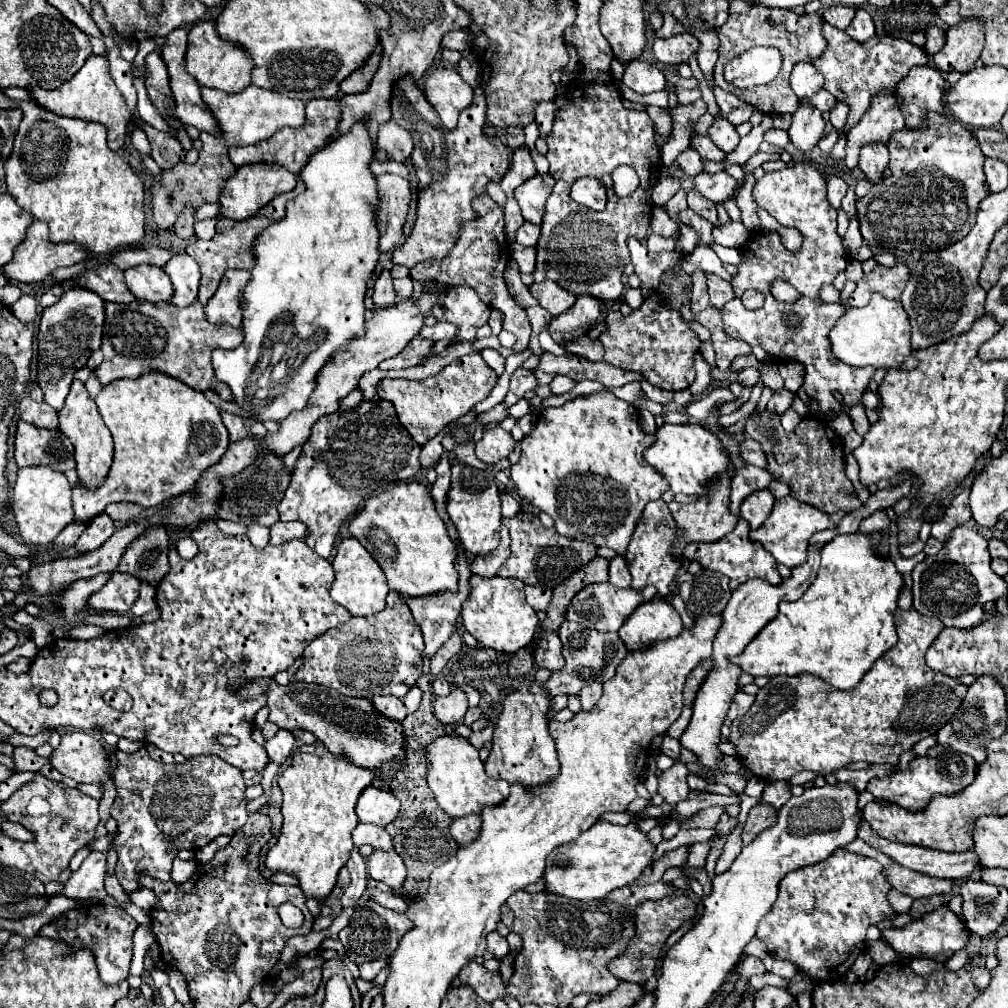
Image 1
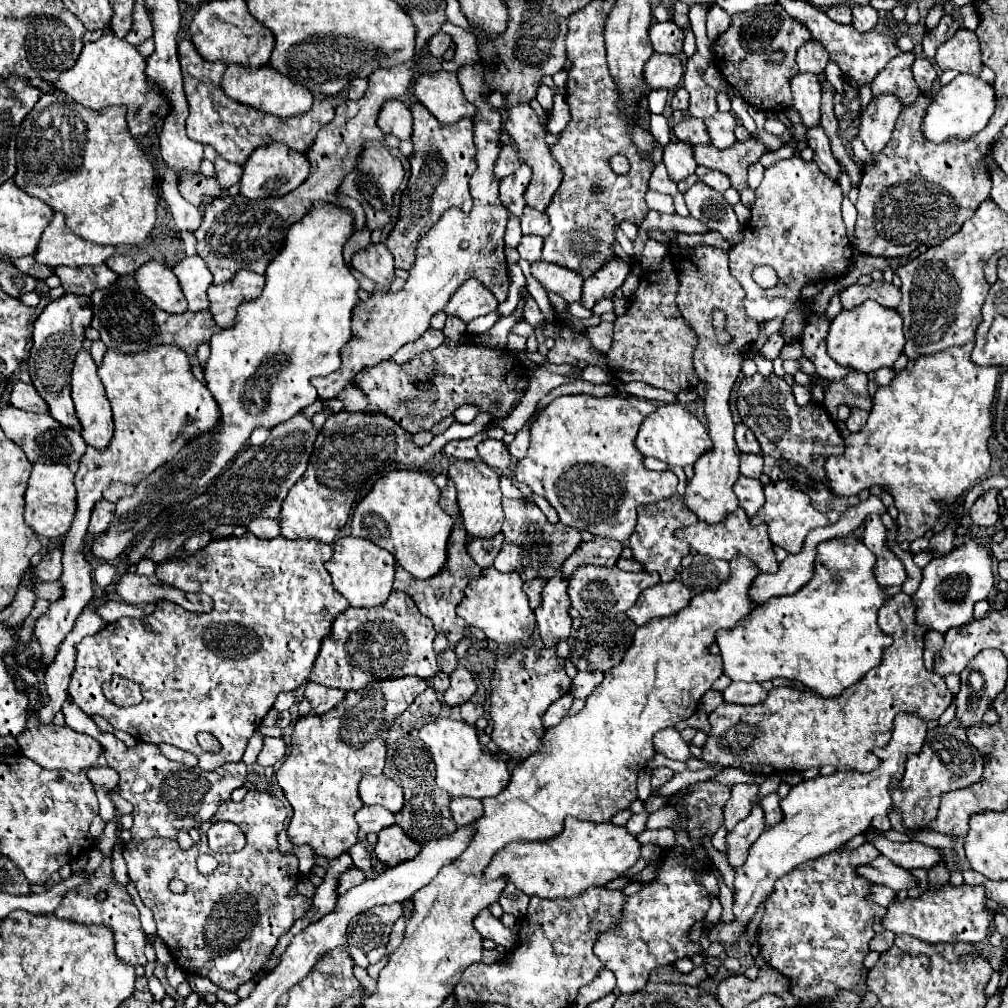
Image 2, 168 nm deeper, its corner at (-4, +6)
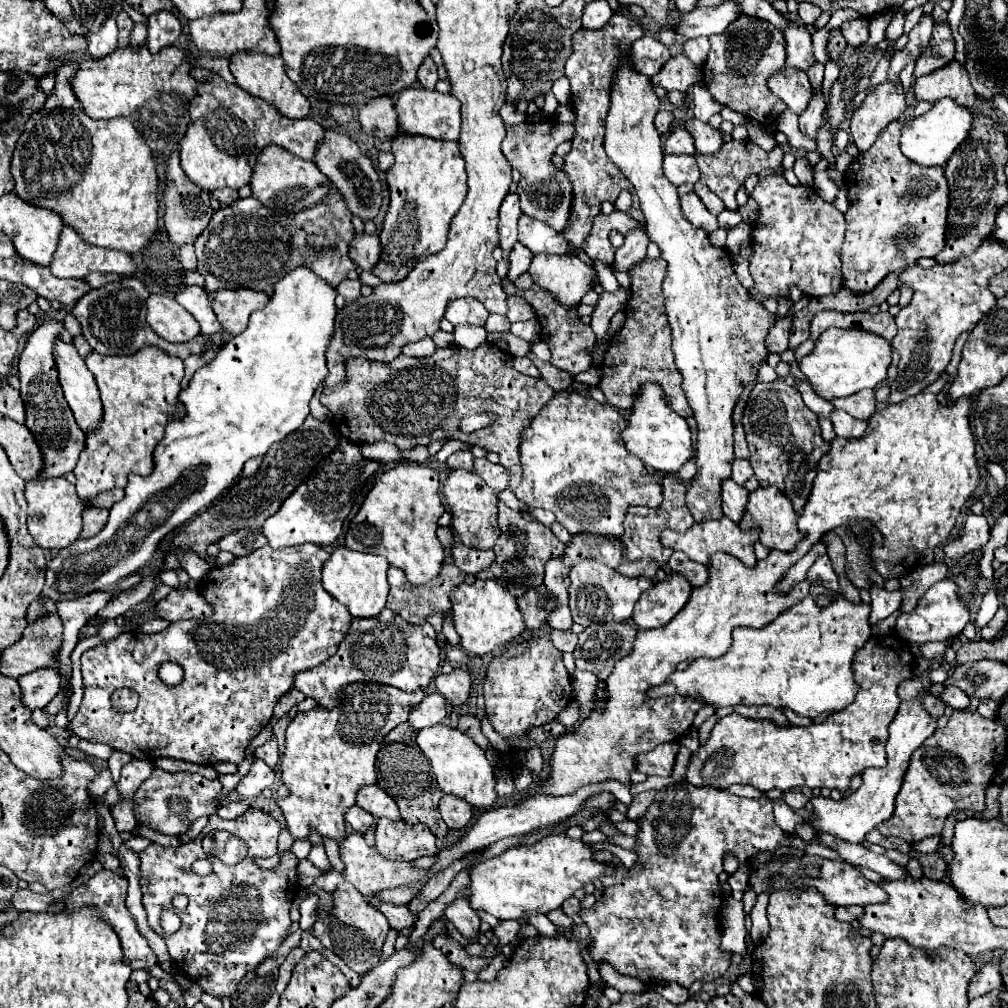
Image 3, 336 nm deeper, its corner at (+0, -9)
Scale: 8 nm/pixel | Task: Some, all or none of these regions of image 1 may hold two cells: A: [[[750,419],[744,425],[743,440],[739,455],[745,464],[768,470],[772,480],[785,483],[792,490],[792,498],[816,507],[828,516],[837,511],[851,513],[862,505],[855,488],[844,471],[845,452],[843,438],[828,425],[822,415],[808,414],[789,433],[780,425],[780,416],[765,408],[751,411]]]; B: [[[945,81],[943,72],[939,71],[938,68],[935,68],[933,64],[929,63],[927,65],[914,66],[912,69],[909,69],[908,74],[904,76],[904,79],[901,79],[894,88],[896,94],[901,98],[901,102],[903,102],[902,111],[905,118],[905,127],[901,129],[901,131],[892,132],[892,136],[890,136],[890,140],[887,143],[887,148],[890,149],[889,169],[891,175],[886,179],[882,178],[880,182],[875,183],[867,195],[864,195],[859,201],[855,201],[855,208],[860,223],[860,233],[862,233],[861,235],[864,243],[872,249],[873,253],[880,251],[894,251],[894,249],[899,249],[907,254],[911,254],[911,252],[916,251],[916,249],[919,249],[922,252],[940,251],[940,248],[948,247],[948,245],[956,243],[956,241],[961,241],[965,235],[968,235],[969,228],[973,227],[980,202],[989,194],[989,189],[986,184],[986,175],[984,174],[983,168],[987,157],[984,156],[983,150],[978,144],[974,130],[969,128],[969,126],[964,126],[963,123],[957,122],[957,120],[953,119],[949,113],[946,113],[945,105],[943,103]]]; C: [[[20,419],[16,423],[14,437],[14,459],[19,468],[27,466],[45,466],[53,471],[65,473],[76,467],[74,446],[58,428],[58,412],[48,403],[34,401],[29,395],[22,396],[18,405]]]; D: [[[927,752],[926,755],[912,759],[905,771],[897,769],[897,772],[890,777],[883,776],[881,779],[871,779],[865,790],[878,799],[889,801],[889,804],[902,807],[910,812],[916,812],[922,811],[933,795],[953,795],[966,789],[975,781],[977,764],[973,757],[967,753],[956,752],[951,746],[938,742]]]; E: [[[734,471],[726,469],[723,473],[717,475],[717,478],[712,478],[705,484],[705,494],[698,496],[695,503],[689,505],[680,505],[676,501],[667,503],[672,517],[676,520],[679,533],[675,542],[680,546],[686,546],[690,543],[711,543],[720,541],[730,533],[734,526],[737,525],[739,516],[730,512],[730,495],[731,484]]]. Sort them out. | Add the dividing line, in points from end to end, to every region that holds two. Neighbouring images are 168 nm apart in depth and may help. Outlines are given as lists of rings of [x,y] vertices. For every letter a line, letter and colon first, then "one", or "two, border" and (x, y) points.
A: two, border (744, 437), (752, 438), (760, 446), (766, 460), (765, 467)
B: two, border (946, 113), (938, 113), (931, 110), (920, 121), (919, 126), (905, 126)
C: two, border (20, 420), (26, 420), (43, 428), (56, 429)
D: one
E: one

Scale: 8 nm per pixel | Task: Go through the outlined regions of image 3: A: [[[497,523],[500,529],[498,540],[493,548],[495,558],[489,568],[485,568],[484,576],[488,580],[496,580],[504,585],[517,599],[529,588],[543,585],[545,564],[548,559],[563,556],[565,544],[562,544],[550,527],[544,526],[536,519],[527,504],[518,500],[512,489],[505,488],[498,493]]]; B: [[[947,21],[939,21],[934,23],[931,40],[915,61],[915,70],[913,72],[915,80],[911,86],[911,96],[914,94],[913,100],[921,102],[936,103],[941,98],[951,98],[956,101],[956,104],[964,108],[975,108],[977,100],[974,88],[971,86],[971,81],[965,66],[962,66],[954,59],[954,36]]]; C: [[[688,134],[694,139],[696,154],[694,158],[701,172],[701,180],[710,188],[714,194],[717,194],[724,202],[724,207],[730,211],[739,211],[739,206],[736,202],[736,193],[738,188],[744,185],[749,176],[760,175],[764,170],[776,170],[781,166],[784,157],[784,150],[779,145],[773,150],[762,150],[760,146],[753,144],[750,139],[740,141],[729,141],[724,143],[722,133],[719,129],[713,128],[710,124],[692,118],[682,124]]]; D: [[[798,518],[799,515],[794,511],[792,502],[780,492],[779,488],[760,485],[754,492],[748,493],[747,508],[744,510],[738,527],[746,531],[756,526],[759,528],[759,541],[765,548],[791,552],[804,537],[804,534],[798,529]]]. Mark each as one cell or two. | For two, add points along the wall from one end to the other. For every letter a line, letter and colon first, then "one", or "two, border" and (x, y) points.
A: two, border (499, 501), (501, 500), (511, 509), (526, 509)
B: two, border (953, 59), (945, 66), (915, 78)
C: two, border (725, 143), (714, 154), (696, 152)
D: one

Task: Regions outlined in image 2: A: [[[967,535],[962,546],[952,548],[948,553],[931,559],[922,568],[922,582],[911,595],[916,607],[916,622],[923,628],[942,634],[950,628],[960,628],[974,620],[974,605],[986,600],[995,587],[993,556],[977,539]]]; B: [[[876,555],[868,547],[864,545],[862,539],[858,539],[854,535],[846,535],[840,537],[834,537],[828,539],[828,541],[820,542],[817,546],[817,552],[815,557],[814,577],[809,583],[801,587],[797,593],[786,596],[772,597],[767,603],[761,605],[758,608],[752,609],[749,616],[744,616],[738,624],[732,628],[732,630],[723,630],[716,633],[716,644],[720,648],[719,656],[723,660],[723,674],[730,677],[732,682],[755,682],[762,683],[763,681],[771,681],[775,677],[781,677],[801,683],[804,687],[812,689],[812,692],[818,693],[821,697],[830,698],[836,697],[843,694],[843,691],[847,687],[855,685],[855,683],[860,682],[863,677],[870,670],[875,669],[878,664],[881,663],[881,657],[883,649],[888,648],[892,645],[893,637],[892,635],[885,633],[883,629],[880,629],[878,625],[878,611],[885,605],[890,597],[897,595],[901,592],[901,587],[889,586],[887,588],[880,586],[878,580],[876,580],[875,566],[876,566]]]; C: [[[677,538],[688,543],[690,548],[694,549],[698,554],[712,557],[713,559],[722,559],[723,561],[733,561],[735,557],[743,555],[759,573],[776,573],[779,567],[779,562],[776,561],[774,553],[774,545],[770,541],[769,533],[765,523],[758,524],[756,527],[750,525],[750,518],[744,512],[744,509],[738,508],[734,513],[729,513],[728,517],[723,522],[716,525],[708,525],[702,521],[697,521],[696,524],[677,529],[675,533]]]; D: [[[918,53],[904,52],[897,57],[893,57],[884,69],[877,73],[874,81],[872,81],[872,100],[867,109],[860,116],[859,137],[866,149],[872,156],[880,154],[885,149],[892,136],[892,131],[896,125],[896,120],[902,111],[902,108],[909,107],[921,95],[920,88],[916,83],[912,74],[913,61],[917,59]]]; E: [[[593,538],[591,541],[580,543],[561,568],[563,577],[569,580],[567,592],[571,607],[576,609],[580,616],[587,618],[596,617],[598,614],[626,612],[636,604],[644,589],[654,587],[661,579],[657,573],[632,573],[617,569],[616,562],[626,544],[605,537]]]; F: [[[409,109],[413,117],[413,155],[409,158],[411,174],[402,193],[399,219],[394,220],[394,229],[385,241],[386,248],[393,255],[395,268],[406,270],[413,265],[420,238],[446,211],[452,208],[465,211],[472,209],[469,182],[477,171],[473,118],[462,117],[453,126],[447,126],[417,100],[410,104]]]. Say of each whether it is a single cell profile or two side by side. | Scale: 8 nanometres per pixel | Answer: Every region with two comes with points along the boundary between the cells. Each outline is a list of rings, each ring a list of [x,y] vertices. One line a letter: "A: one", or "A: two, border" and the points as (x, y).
A: one
B: one
C: one
D: two, border (873, 98), (881, 95), (893, 95), (902, 107)
E: two, border (614, 567), (585, 564), (569, 580)
F: one

